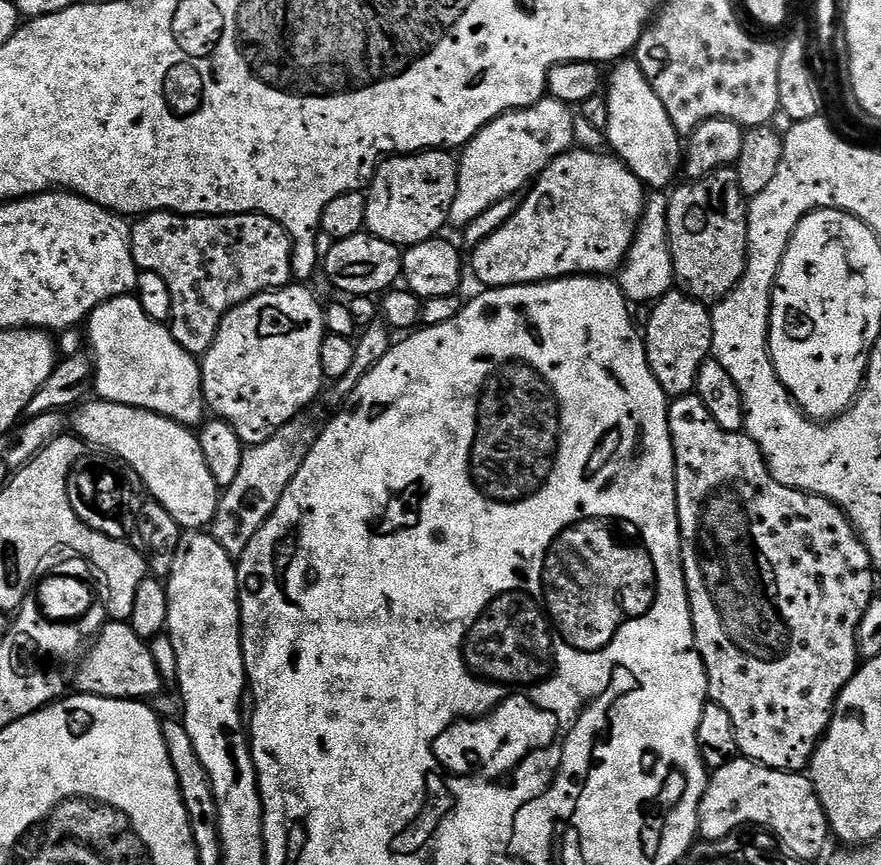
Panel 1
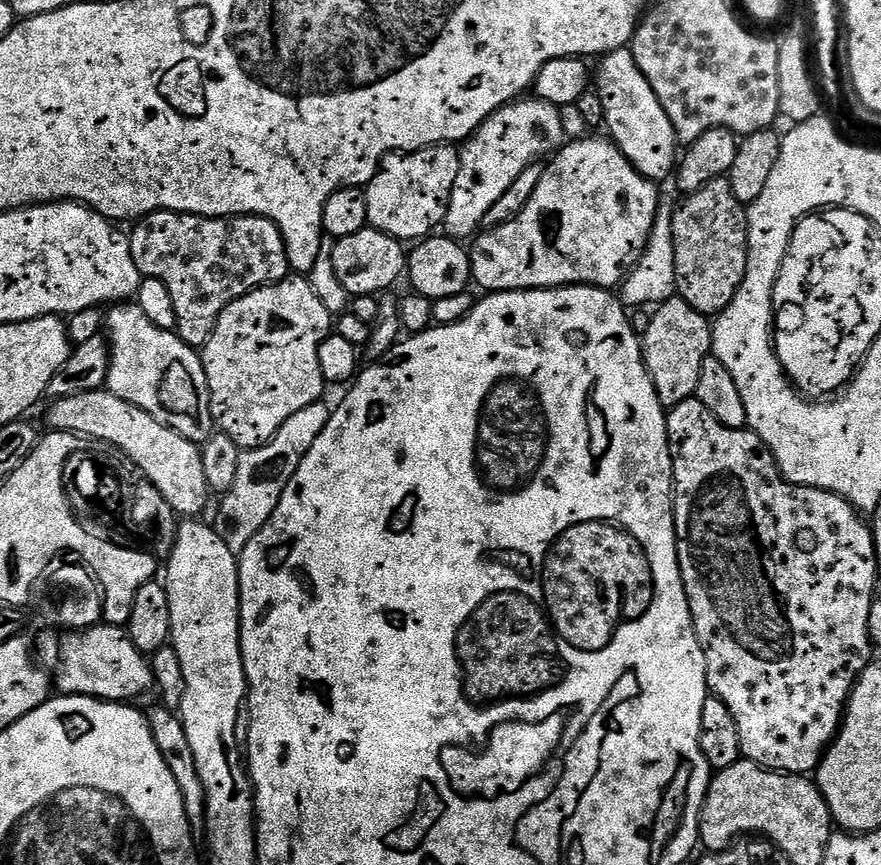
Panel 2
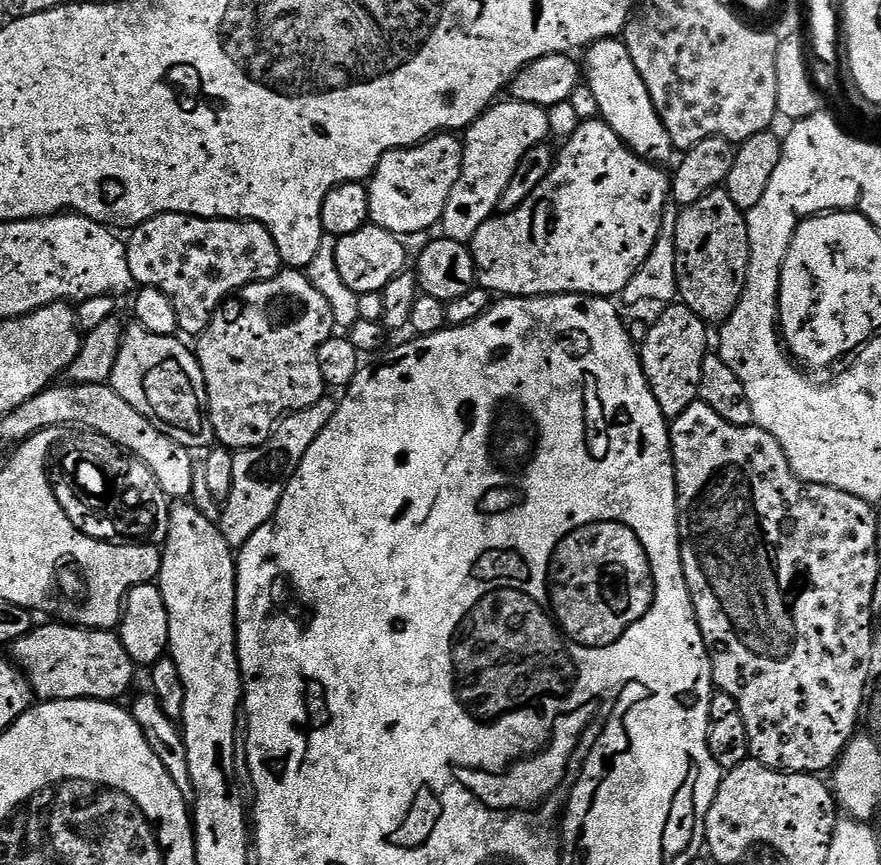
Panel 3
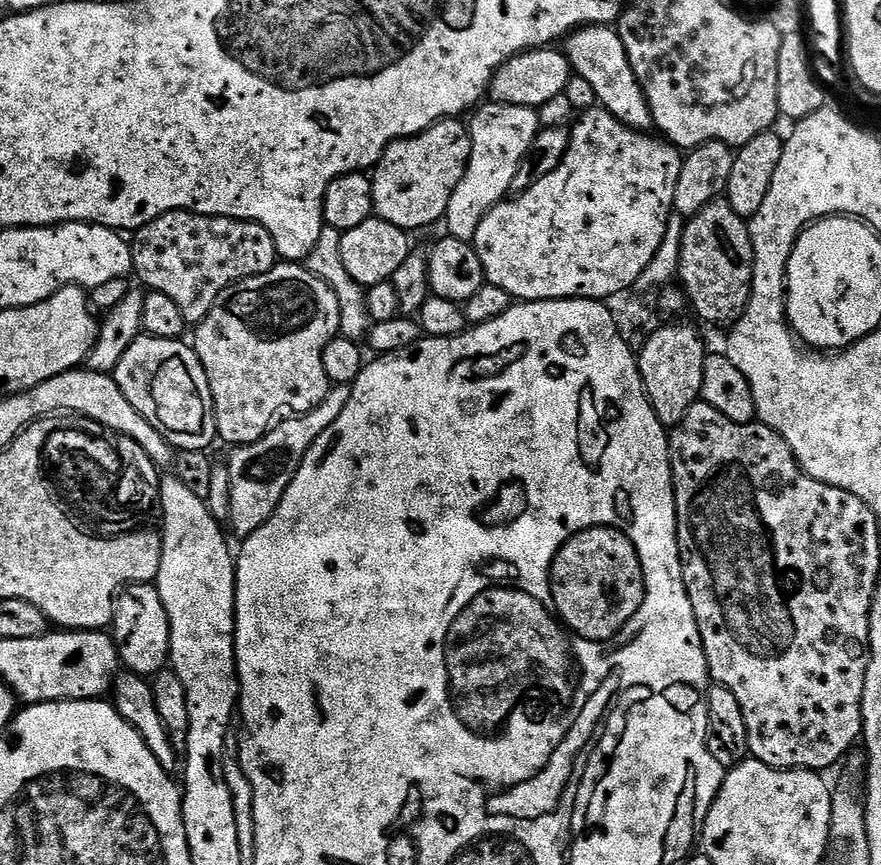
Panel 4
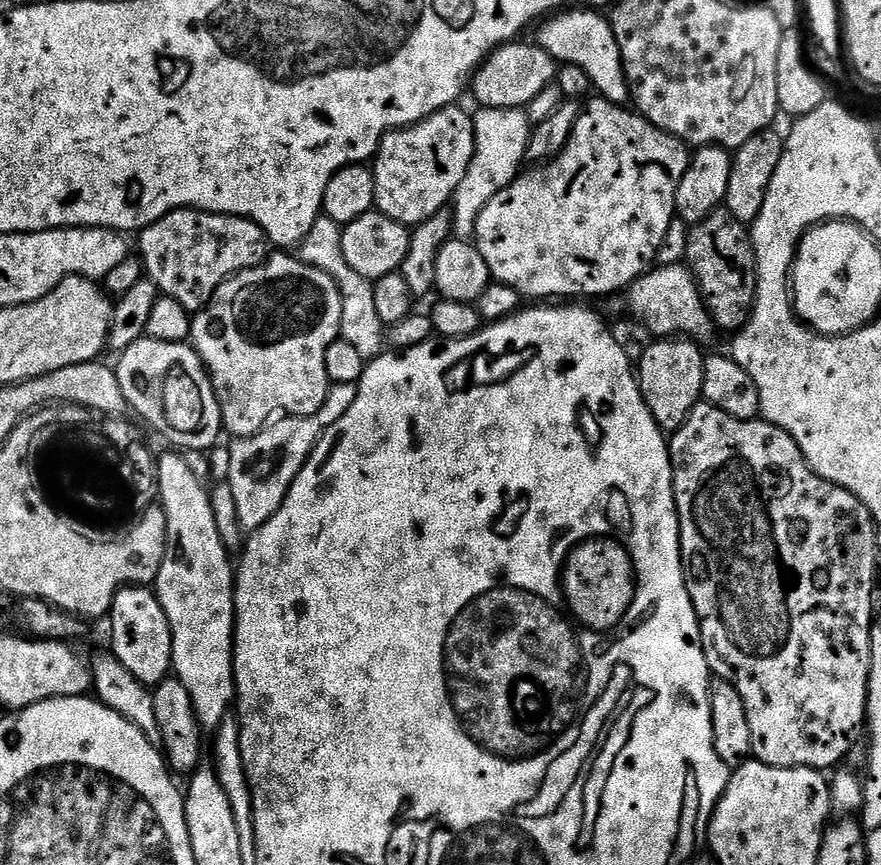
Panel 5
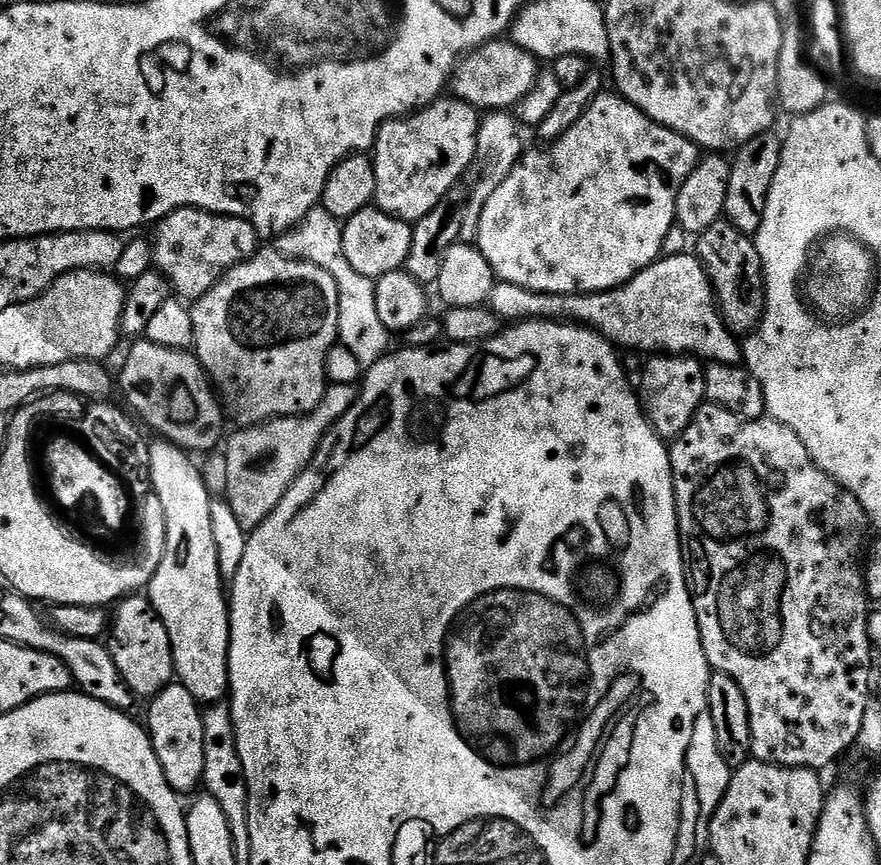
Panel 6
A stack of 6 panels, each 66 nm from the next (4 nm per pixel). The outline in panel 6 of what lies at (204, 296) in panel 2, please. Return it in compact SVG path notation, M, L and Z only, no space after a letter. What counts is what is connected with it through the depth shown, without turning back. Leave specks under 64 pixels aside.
M176 208L155 225L154 231L156 237L152 236L150 241L155 271L167 278L169 289L185 302L195 302L203 298L226 273L234 270L234 266L255 256L262 244L262 238L249 220L208 212L205 208Z

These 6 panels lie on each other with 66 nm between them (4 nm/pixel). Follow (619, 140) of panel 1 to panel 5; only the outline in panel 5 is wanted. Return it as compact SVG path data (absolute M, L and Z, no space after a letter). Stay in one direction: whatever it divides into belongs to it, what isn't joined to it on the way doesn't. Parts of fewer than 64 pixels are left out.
M583 6L574 8L557 11L539 25L539 28L541 27L540 37L538 37L540 48L550 53L560 64L582 66L582 70L590 74L593 89L603 99L615 104L627 105L630 100L628 79L622 66L618 38L614 38L611 19L599 11L589 10Z

